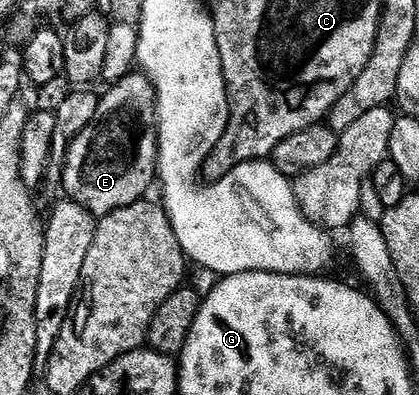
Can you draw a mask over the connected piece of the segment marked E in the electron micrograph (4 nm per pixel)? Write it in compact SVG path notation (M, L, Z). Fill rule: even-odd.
M129 74L109 85L106 93L101 93L96 114L92 122L77 137L70 141L64 153L66 165L62 168L62 188L67 197L84 207L95 218L107 216L118 208L143 199L154 184L158 171L158 121L156 119L156 97L154 86L145 74Z

